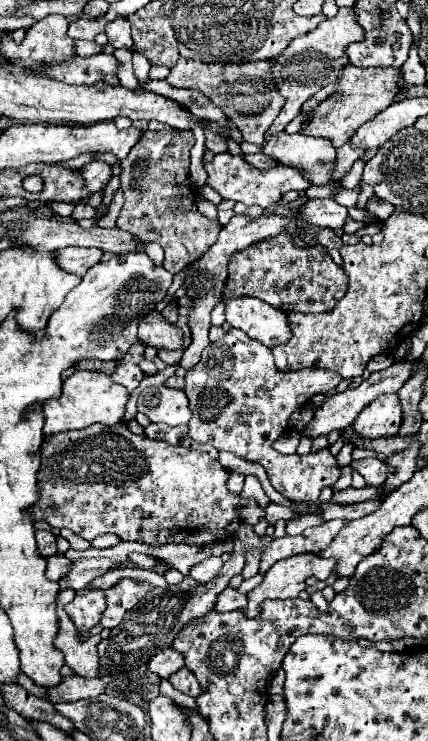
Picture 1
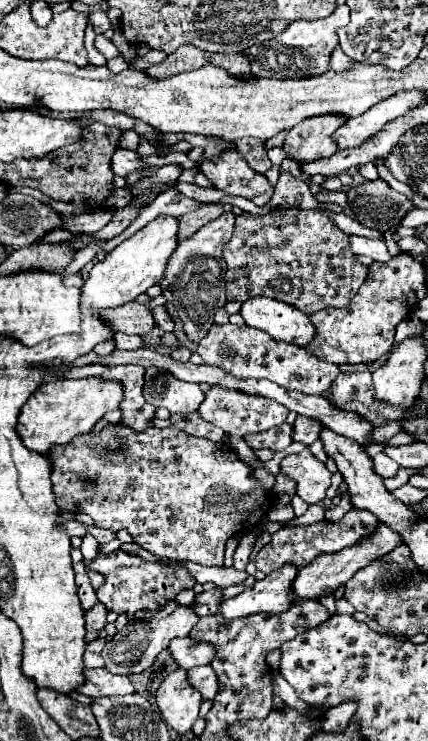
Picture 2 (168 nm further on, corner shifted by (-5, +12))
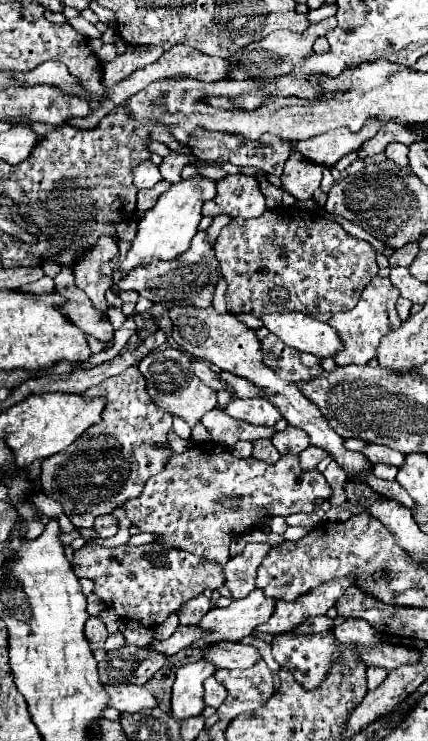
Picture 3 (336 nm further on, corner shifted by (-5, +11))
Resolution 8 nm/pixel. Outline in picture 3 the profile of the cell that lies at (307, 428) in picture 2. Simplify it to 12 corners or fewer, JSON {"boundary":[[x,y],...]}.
{"boundary":[[292,425],[272,439],[282,455],[298,455],[310,437]]}

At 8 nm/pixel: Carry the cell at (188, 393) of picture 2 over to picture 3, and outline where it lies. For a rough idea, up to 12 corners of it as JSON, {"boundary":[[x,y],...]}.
{"boundary":[[170,347],[138,363],[152,401],[190,427],[216,407],[214,391]]}

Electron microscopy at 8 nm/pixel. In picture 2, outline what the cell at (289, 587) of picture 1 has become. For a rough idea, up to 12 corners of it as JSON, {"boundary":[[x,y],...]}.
{"boundary":[[294,566],[224,600],[222,616],[280,614],[290,608]]}

